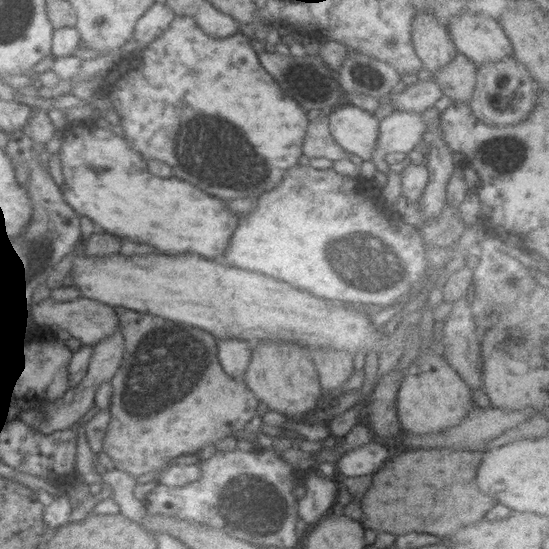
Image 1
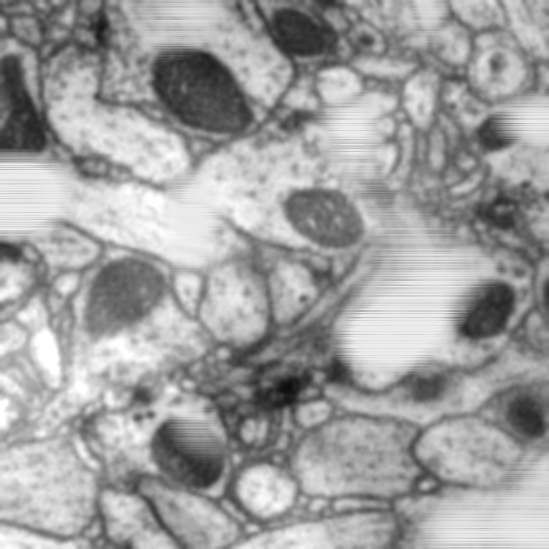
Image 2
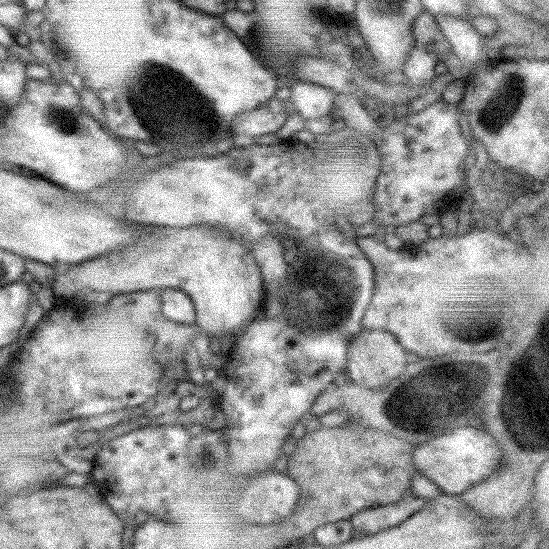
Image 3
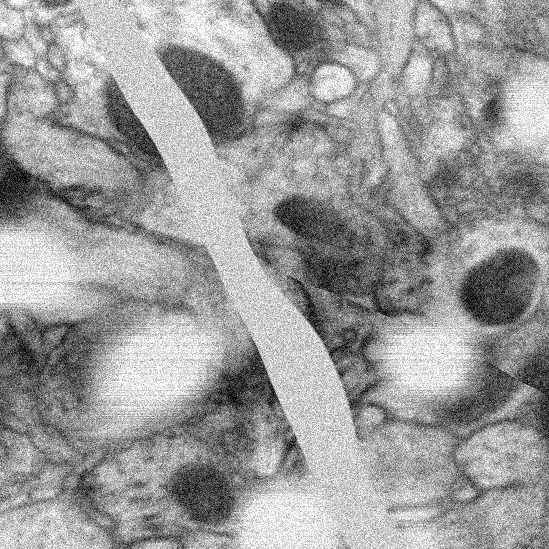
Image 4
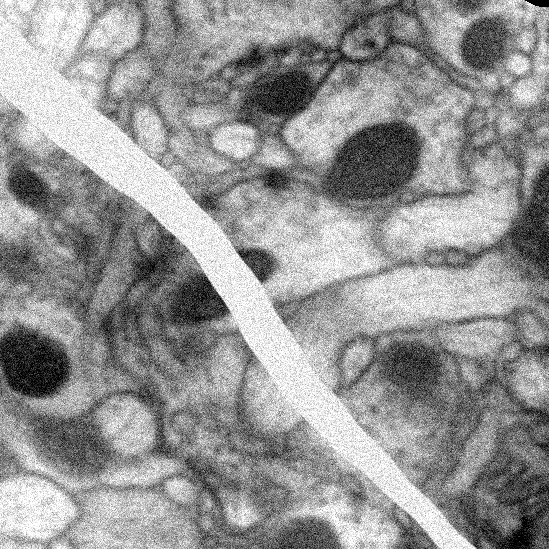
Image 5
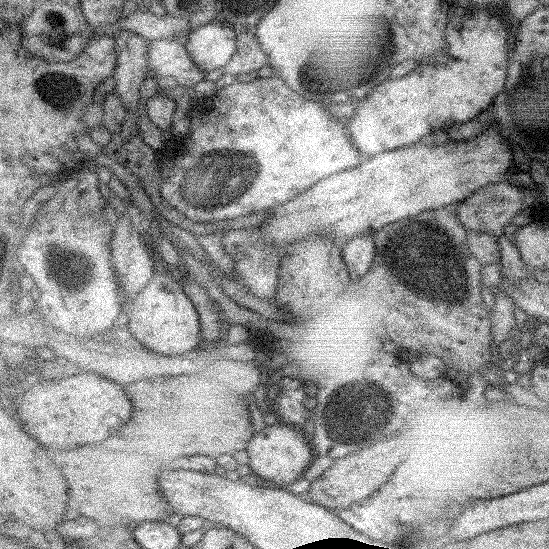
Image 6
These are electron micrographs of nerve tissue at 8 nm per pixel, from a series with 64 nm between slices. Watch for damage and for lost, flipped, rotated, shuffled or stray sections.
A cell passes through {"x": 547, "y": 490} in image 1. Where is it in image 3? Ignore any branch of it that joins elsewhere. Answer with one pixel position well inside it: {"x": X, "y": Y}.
{"x": 457, "y": 460}

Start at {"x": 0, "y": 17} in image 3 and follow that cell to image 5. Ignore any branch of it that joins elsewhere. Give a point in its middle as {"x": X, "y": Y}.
{"x": 526, "y": 93}

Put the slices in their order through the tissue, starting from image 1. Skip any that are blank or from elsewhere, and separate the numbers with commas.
1, 6, 2, 5, 4, 3

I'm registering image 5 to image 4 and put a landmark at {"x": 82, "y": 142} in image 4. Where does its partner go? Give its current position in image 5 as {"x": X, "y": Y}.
{"x": 446, "y": 203}

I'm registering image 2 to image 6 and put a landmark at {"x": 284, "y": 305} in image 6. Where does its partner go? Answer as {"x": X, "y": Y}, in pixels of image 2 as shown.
{"x": 265, "y": 344}

